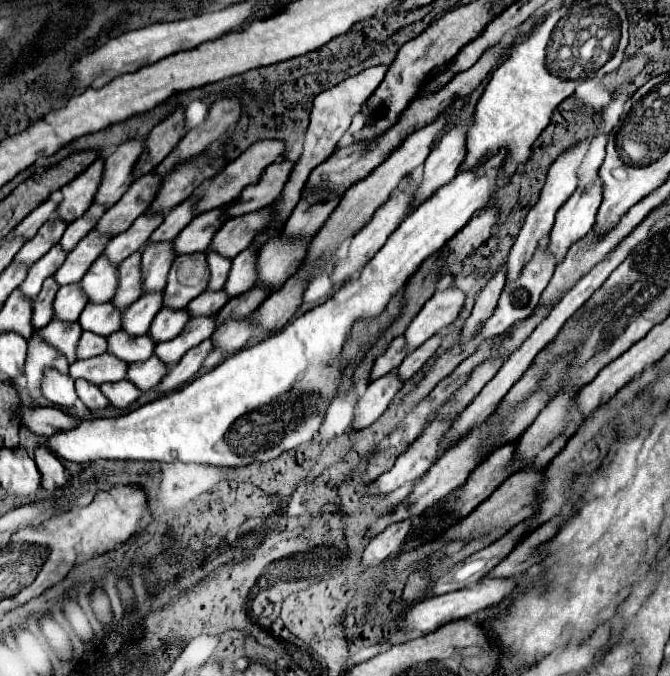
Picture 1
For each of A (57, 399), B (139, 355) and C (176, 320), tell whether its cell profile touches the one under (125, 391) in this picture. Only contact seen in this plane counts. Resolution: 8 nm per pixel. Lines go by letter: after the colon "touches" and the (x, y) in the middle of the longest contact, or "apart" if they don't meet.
A: apart
B: apart
C: apart

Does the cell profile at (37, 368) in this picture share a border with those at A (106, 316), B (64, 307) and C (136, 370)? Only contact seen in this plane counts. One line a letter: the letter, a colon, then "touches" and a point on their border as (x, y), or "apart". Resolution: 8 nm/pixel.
A: apart
B: apart
C: apart

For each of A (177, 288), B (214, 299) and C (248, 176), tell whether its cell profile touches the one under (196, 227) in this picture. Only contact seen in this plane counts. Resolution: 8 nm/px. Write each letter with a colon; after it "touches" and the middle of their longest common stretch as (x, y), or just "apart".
A: touches (190, 253)
B: apart
C: touches (209, 210)

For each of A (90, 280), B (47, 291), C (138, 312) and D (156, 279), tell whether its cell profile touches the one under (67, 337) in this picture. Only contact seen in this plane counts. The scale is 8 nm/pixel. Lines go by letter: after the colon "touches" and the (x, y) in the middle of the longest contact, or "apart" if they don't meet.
A: apart
B: touches (43, 326)
C: apart
D: apart

